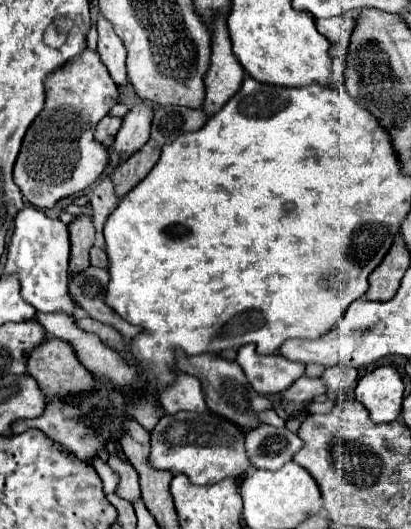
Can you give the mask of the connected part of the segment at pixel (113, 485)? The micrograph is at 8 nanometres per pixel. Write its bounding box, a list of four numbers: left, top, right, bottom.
[93,457,119,495]

